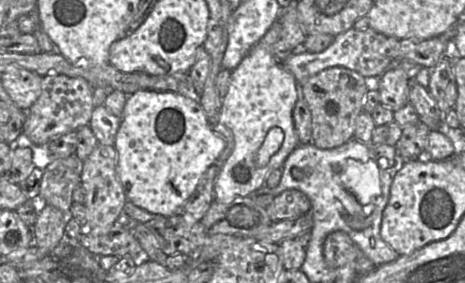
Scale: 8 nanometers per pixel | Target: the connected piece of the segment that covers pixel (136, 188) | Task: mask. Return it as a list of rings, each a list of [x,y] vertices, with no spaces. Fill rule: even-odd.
[[[138,90],[127,97],[120,118],[120,126],[115,137],[114,148],[117,152],[117,176],[128,201],[150,213],[171,216],[180,212],[184,203],[196,189],[202,175],[217,161],[225,147],[225,140],[213,130],[202,105],[198,101],[171,91]]]

